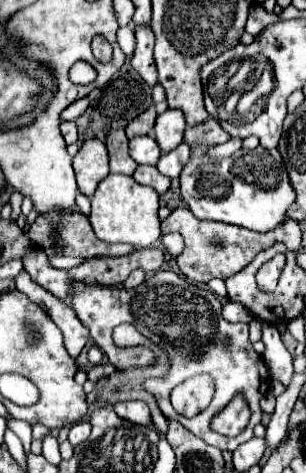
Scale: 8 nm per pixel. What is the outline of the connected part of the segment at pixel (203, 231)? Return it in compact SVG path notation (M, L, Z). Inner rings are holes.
M177 207L165 221L161 221L161 233L163 235L167 235L167 233L183 235L185 249L179 255L179 269L185 277L189 277L195 283L209 283L215 277L227 279L227 277L235 275L245 265L249 265L259 251L263 251L275 243L273 231L257 233L257 231L249 231L249 229L243 229L237 225L225 225L225 223L217 223L217 221L199 221L185 207Z

